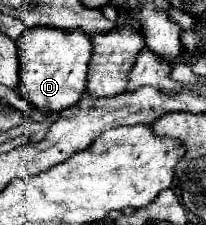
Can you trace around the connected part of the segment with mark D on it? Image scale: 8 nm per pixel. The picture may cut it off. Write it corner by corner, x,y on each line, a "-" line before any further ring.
34,26
18,38
20,88
18,92
42,112
60,112
74,106
86,90
86,70
92,56
90,38
80,32

